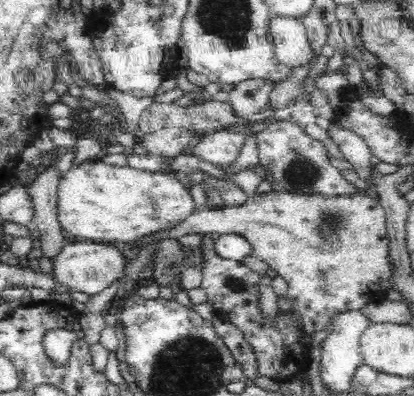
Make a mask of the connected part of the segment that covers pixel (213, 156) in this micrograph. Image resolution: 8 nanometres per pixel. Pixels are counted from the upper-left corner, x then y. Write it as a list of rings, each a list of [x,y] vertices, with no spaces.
[[[219,130],[197,136],[198,142],[191,147],[191,154],[205,162],[227,166],[240,156],[246,135],[241,132]]]

